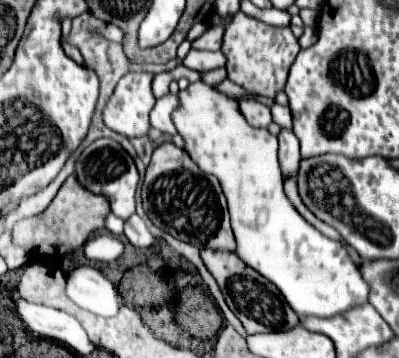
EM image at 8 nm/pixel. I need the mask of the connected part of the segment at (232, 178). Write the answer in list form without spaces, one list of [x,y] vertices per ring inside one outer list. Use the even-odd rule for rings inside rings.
[[[192,83],[192,85],[188,85],[188,89],[178,91],[178,107],[176,107],[176,111],[172,113],[172,121],[174,121],[174,127],[176,127],[178,135],[182,135],[184,145],[186,145],[184,149],[186,149],[186,153],[192,157],[192,161],[194,161],[202,171],[208,171],[208,173],[212,173],[214,177],[218,177],[218,181],[220,181],[220,185],[222,185],[222,191],[224,191],[224,195],[226,195],[226,199],[228,199],[230,217],[232,217],[232,231],[234,231],[236,245],[238,245],[238,247],[236,247],[238,257],[240,257],[246,265],[250,265],[252,269],[256,269],[262,277],[266,277],[268,281],[272,281],[272,283],[280,289],[280,293],[284,295],[284,299],[288,301],[288,305],[298,313],[300,319],[304,319],[304,317],[308,317],[308,315],[316,315],[316,317],[334,317],[334,315],[338,315],[338,313],[342,313],[342,311],[348,311],[350,307],[356,307],[356,305],[362,305],[362,303],[368,301],[368,285],[364,283],[364,279],[362,279],[358,267],[356,267],[356,265],[352,263],[352,259],[348,257],[346,249],[344,249],[338,241],[332,241],[332,239],[324,237],[318,229],[314,229],[314,227],[292,207],[292,203],[288,201],[288,197],[286,197],[286,193],[284,193],[284,189],[282,189],[282,173],[280,173],[280,163],[278,163],[278,139],[276,139],[268,129],[250,127],[248,121],[244,119],[244,115],[240,113],[238,101],[236,101],[234,97],[228,97],[228,95],[224,95],[224,93],[220,93],[220,91],[212,89],[212,87],[208,87],[208,85],[204,85],[204,83]]]

